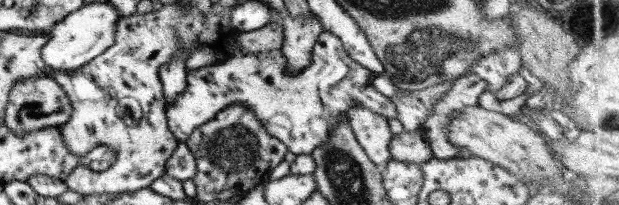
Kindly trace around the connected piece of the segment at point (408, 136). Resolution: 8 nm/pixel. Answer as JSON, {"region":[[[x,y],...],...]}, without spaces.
{"region":[[[421,128],[411,132],[402,129],[399,134],[393,134],[387,150],[391,160],[412,162],[418,165],[433,158],[428,140]]]}

